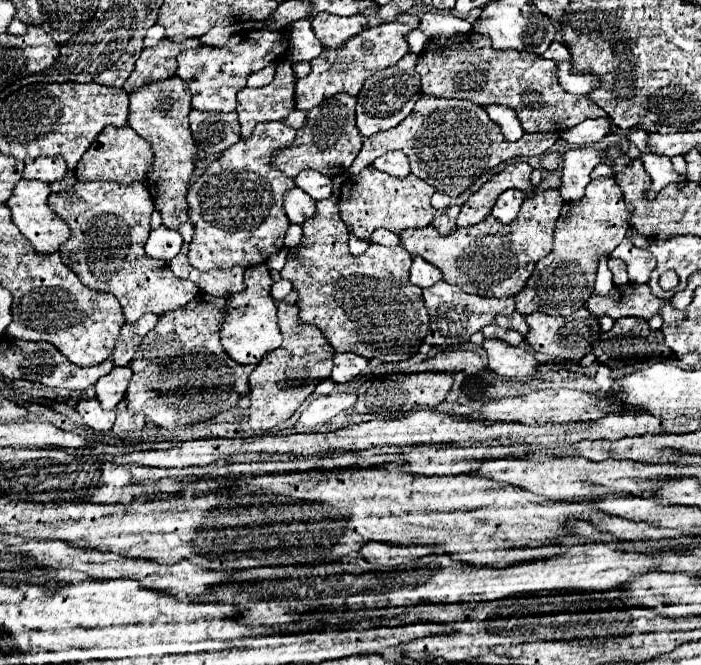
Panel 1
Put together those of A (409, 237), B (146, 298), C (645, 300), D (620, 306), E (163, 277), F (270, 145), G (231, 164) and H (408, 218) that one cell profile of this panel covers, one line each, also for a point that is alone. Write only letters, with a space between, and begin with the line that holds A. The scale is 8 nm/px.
A
B E
C D
F G
H

